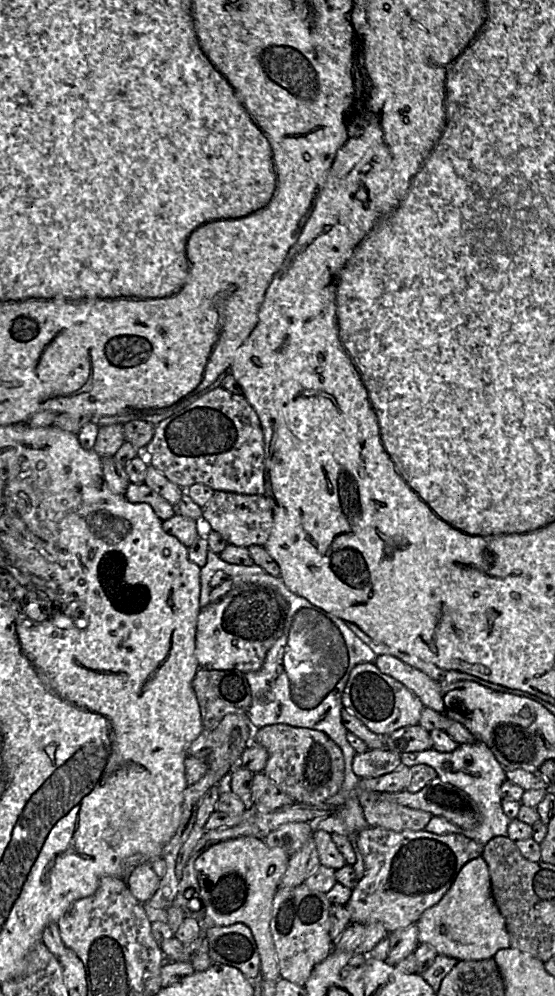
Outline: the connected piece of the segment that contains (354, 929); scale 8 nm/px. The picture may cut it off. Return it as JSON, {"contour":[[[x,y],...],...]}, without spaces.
{"contour":[[[351,923],[334,942],[335,951],[368,954],[381,940],[388,937],[382,923]]]}

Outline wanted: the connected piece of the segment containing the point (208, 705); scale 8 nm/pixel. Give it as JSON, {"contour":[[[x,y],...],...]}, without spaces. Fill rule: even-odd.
{"contour":[[[199,668],[192,680],[192,687],[199,704],[205,730],[215,729],[228,714],[245,713],[252,704],[252,691],[245,673],[239,670]]]}

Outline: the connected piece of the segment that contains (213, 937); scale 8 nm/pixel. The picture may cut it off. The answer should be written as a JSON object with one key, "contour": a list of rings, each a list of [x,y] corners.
{"contour":[[[235,923],[205,930],[208,955],[214,964],[238,969],[247,980],[260,975],[260,955],[248,926]]]}

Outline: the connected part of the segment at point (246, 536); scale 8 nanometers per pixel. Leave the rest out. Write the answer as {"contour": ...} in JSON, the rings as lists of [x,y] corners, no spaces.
{"contour":[[[215,491],[202,511],[202,529],[218,532],[228,544],[248,548],[251,545],[264,546],[273,526],[271,500],[265,495],[247,495],[228,491]]]}

